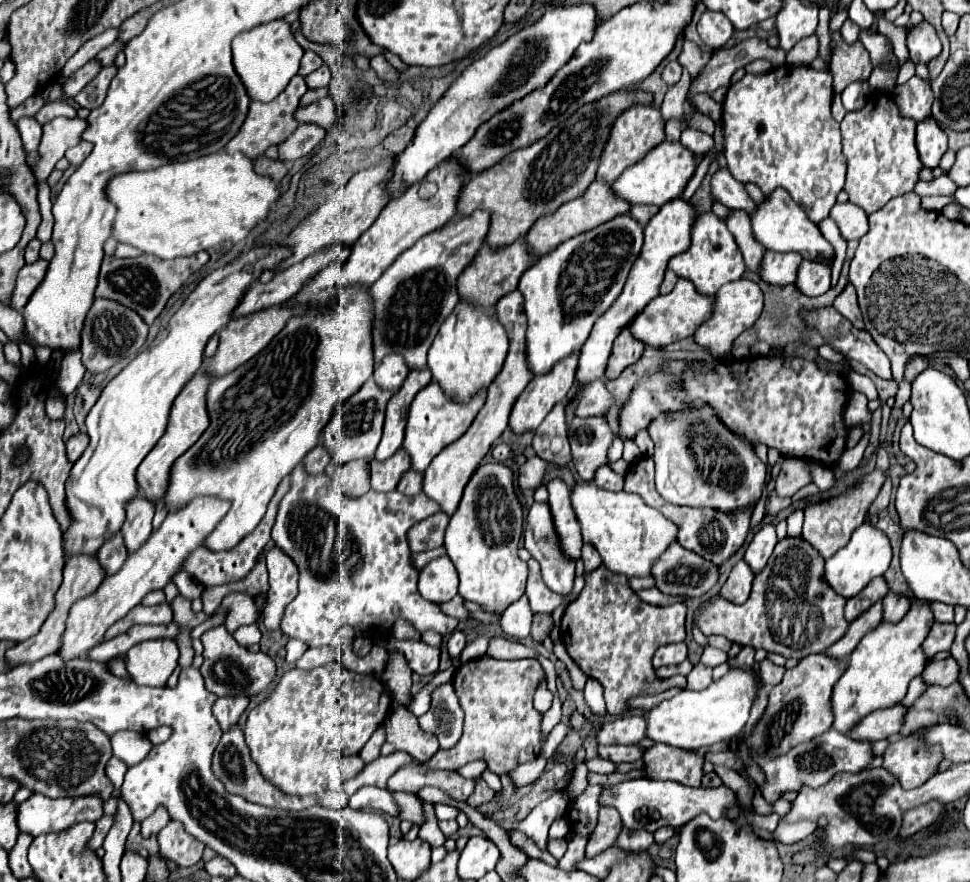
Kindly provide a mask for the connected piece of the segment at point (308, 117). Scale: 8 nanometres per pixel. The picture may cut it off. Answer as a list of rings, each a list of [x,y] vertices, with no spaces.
[[[330,96],[312,102],[310,106],[300,106],[294,110],[294,118],[298,122],[312,122],[322,128],[328,128],[336,122],[336,112],[334,112],[334,102]]]

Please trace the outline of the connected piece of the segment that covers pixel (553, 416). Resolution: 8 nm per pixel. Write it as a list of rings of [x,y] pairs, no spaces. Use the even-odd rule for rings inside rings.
[[[558,402],[544,422],[536,428],[532,448],[538,458],[556,468],[570,464],[570,444],[566,436],[566,404]]]

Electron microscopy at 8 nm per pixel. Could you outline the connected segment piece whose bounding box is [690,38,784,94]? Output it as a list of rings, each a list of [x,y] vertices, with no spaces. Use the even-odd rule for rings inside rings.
[[[762,38],[742,40],[740,44],[736,44],[732,48],[724,48],[722,52],[714,52],[708,66],[702,70],[702,76],[696,82],[692,82],[690,90],[710,94],[720,86],[728,86],[732,74],[738,68],[744,68],[746,64],[750,64],[758,58],[770,60],[772,66],[776,68],[776,66],[784,64],[784,50],[768,46],[768,42]]]

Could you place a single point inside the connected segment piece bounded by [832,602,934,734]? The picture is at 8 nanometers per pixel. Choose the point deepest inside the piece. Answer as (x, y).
(880, 669)

